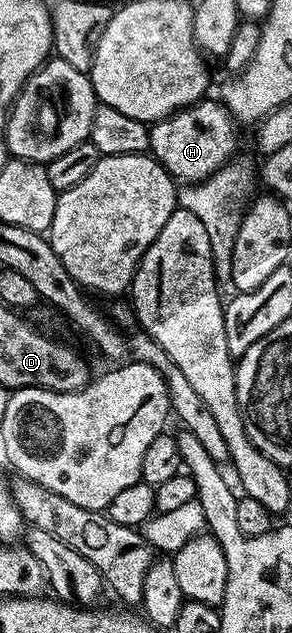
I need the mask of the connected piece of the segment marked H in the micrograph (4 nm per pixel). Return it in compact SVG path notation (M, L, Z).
M204 98L198 100L196 104L175 112L172 116L167 116L164 120L156 120L150 125L151 147L150 155L158 160L163 169L176 181L184 185L197 184L200 180L209 178L215 171L232 159L235 152L235 127L237 121L227 110L226 104L218 99Z

